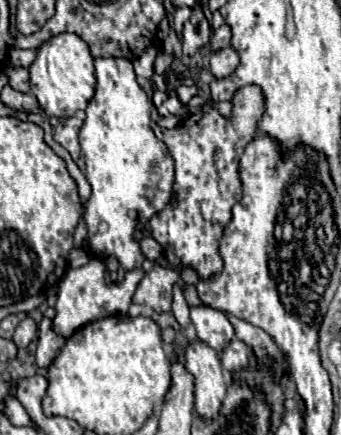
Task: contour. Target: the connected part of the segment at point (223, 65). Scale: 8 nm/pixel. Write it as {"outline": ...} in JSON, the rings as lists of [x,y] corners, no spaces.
{"outline":[[[224,48],[220,52],[214,52],[210,56],[210,72],[216,80],[228,78],[230,74],[234,74],[236,66],[238,66],[238,54],[232,48]]]}

